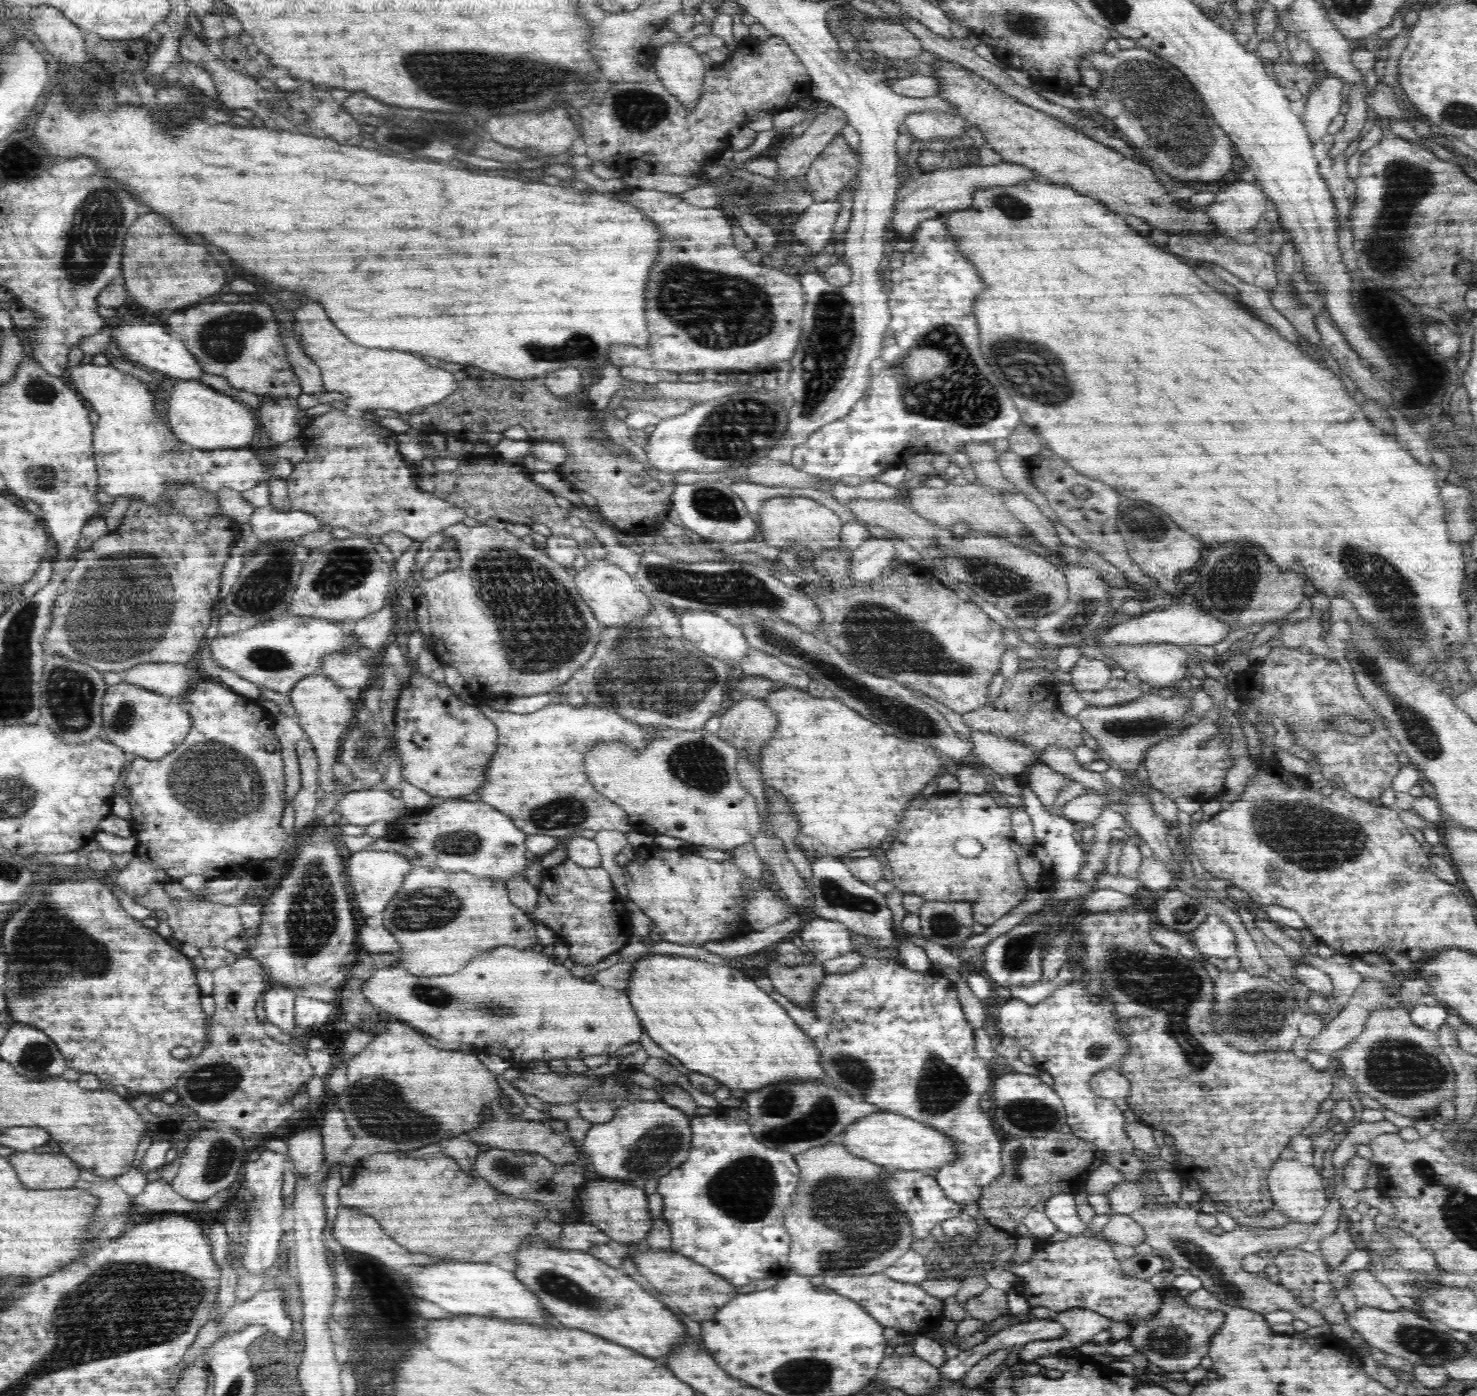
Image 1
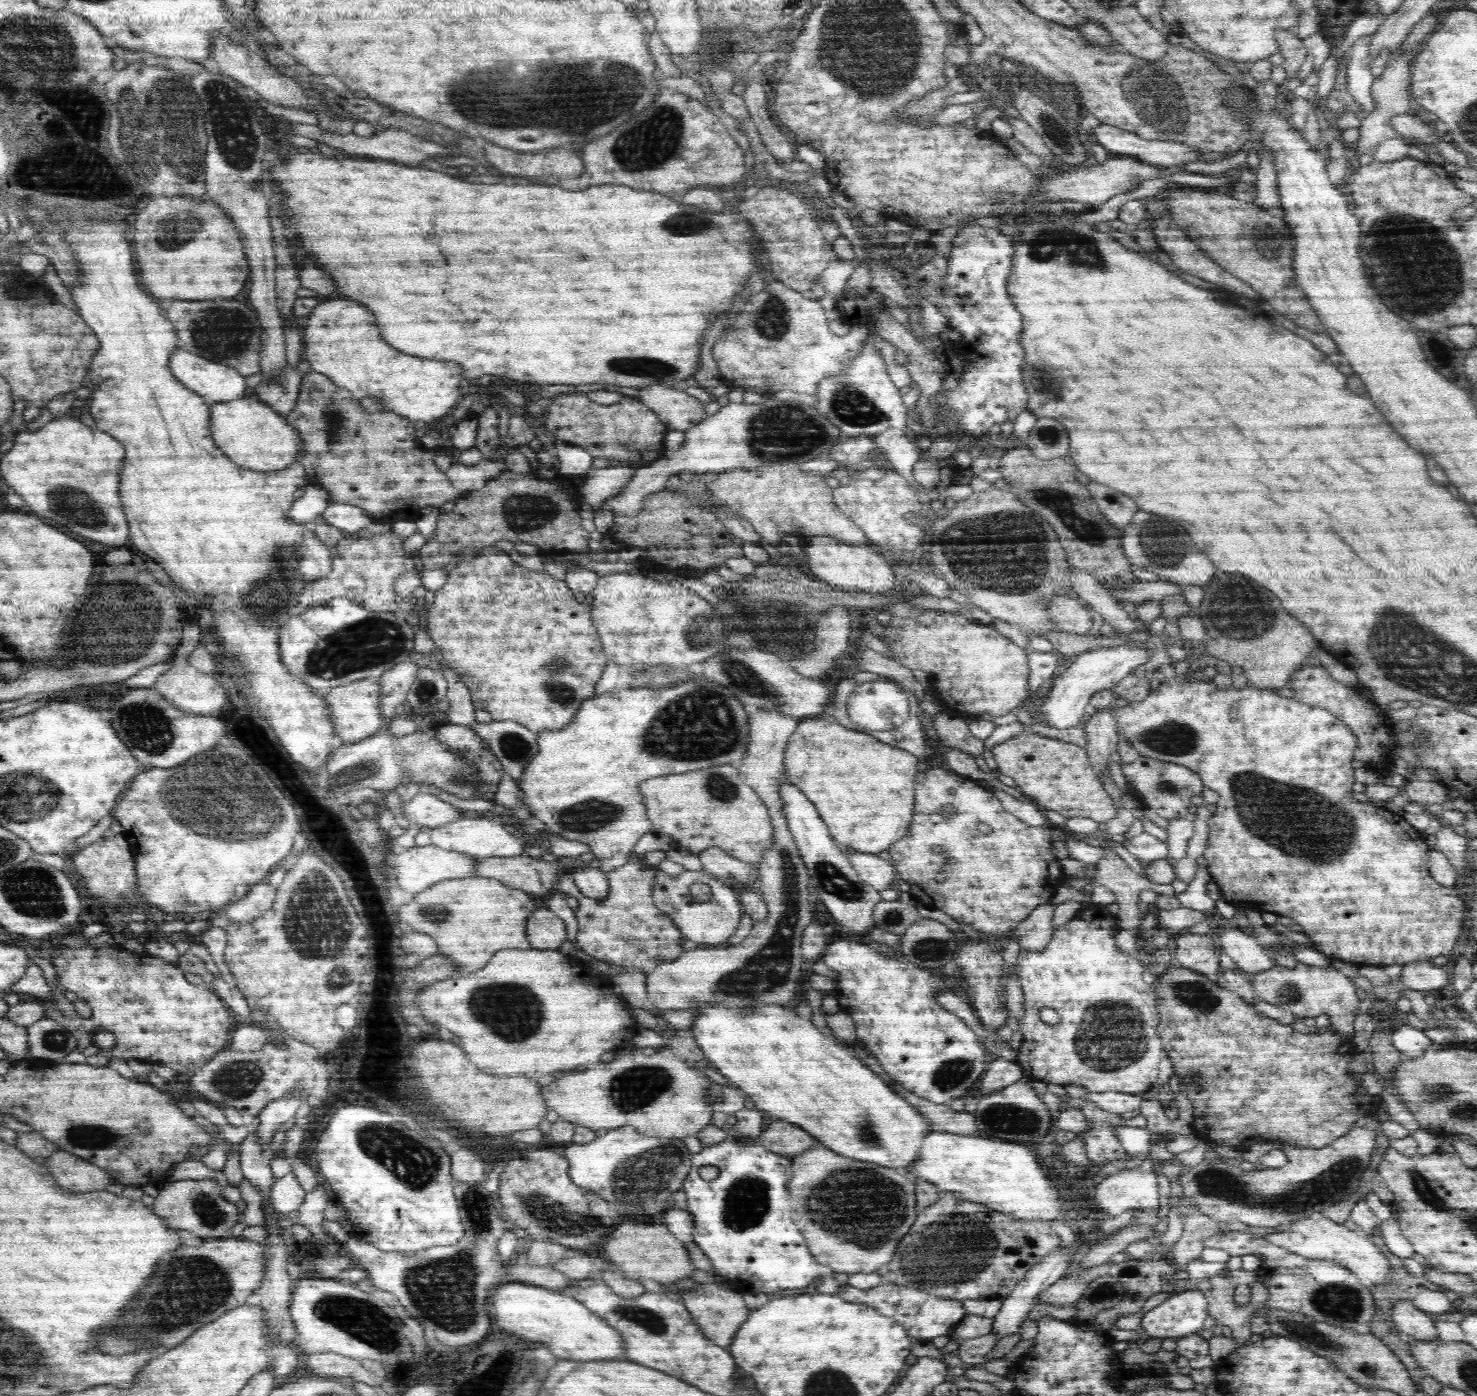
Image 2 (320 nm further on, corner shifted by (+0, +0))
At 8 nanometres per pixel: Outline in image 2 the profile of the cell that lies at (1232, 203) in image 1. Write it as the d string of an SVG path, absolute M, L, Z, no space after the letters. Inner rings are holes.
M1266 154L1259 162L1257 183L1252 189L1253 202L1262 209L1280 207L1280 189L1277 188L1275 175L1272 157Z

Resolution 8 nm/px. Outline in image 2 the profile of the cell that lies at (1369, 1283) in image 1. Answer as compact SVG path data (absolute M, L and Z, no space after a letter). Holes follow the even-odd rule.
M1398 1300L1392 1308L1392 1320L1406 1341L1439 1338L1434 1317L1418 1310L1410 1300Z

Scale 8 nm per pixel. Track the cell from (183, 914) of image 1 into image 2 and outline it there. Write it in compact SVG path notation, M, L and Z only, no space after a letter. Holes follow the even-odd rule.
M266 881L251 885L243 899L228 904L221 912L231 920L231 924L250 922L272 908L276 890L277 887Z

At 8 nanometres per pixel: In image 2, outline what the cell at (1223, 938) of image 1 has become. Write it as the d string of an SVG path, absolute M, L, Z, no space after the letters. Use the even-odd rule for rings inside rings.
M1233 925L1232 928L1222 930L1223 933L1219 935L1223 952L1237 964L1237 968L1243 970L1248 977L1253 976L1263 970L1268 970L1275 965L1273 956L1266 956L1264 947L1260 945L1260 941L1256 940L1249 931L1240 929L1238 926Z

